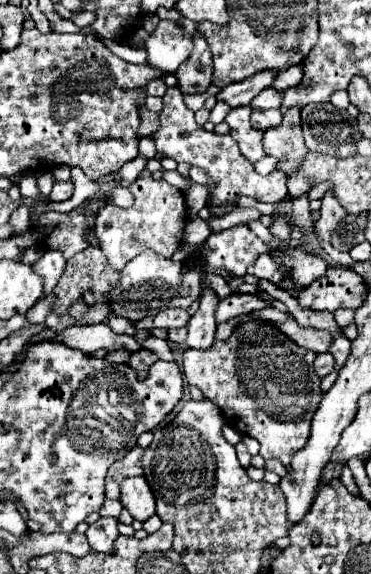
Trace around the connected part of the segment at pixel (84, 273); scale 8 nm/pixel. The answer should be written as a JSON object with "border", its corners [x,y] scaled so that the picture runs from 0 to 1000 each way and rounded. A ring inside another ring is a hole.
{"border":[[[240,427],[235,434],[181,455],[175,472],[170,472],[159,493],[154,493],[154,500],[143,503],[154,524],[143,528],[143,542],[137,542],[132,552],[121,556],[121,566],[127,566],[132,573],[143,573],[143,577],[164,577],[164,573],[191,570],[191,566],[208,566],[208,563],[218,563],[218,566],[251,566],[251,563],[283,559],[283,556],[299,549],[299,545],[294,545],[294,524],[283,524],[283,510],[294,510],[294,503],[305,503],[305,497],[315,497],[315,490],[321,490],[321,476],[296,467],[272,434]],[[229,507],[251,507],[251,514],[256,514],[256,531],[240,535],[235,552],[202,559],[202,556],[186,552],[181,538],[186,538],[202,524],[224,521],[224,510],[229,510]]]}

